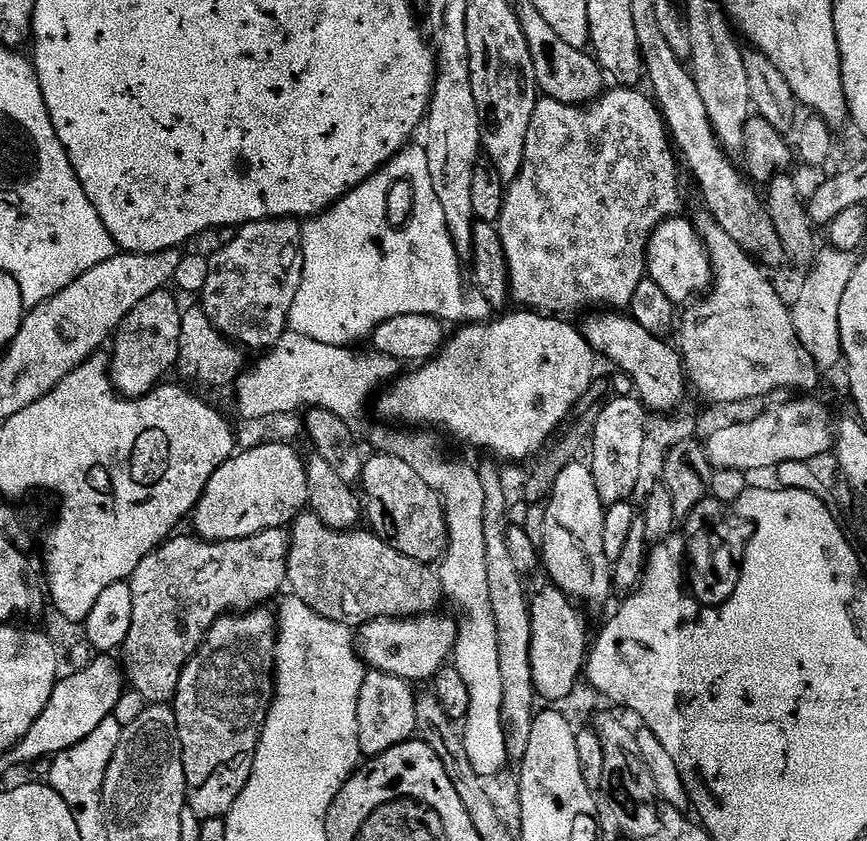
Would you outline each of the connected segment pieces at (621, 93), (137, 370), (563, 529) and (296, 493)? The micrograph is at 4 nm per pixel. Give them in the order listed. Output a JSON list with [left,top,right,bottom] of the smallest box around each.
[[498,86,684,314],[110,290,182,400],[542,462,613,609],[194,444,308,540]]

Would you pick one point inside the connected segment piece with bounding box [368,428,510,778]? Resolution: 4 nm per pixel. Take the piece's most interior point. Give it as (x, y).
(462, 569)

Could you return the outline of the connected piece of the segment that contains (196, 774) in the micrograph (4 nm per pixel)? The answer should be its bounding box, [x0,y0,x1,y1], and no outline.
[174,606,278,821]

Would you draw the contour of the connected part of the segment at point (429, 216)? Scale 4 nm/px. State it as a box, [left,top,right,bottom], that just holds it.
[288,147,466,346]

